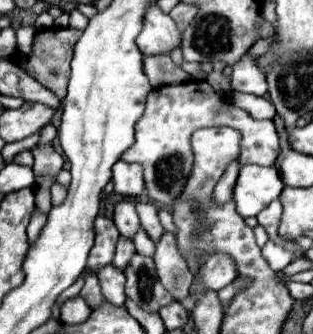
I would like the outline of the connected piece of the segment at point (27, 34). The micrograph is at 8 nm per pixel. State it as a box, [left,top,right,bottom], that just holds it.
[17,25,35,57]

